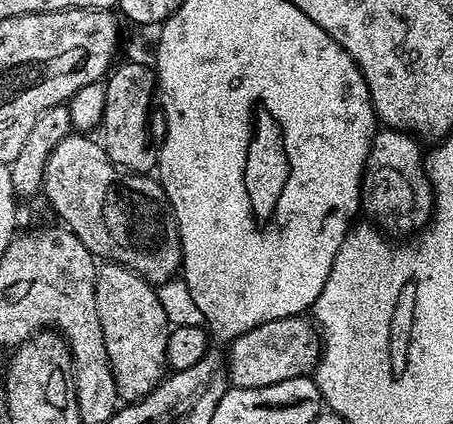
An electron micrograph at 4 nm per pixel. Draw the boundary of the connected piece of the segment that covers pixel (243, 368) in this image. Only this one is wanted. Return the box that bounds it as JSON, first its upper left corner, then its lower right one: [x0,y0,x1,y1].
[225,316,321,389]

